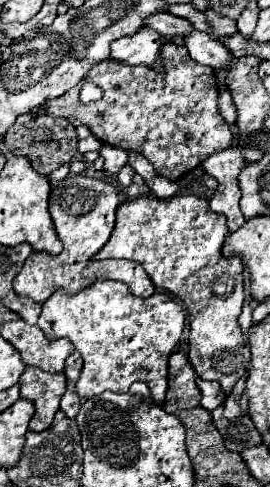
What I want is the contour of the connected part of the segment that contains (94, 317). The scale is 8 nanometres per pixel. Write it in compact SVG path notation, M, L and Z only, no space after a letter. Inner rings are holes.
M97 281L95 285L79 291L77 295L65 295L63 291L55 291L49 301L43 303L43 311L39 317L41 331L51 337L67 337L75 349L81 353L85 365L81 371L81 379L77 381L77 393L81 399L91 399L101 395L103 391L127 393L135 381L147 383L155 403L165 401L167 393L167 361L179 343L185 329L185 313L179 303L173 301L171 295L157 291L155 295L141 299L131 295L125 283L121 281Z

